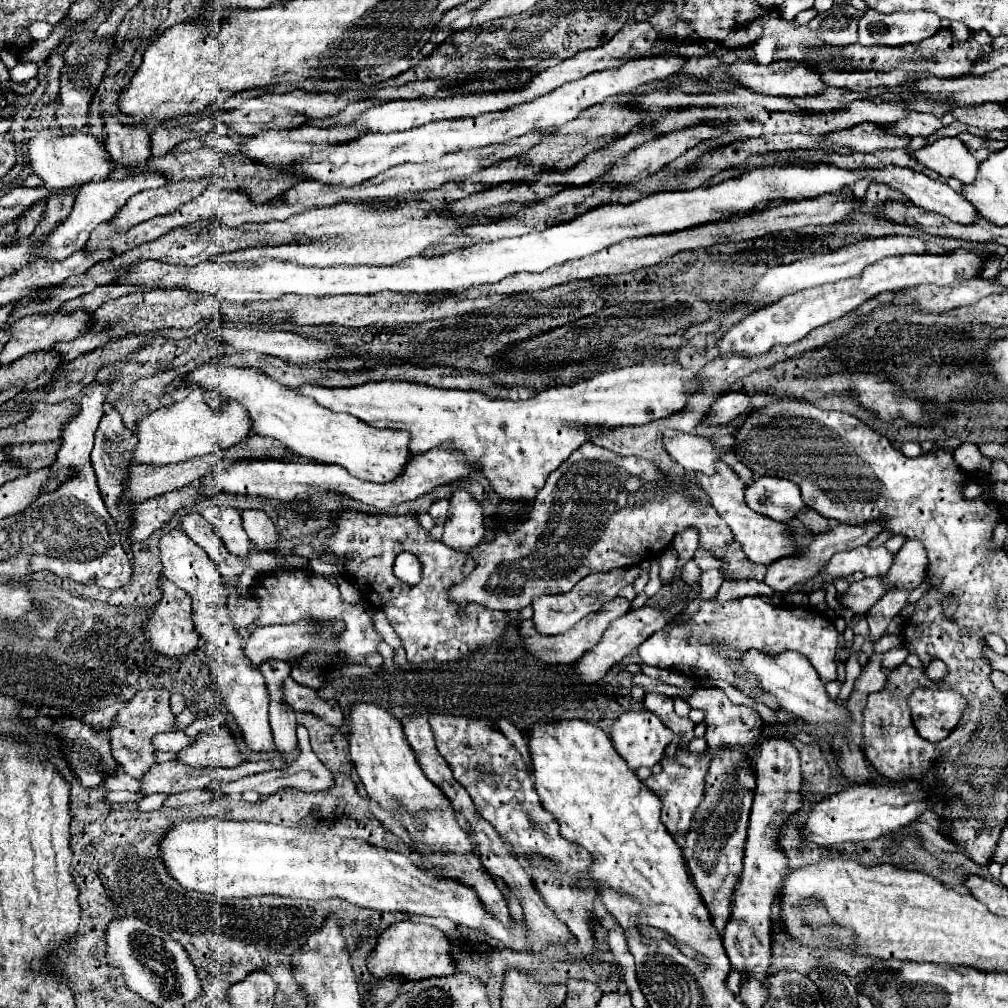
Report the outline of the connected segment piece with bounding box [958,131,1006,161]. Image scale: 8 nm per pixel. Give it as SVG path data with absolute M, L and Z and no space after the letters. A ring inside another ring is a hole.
M968 131L960 133L958 135L964 145L968 147L968 151L972 151L972 155L976 155L976 159L984 161L990 153L996 153L996 151L1002 151L1006 147L1006 141L996 141L996 139L986 139L986 137L976 137Z

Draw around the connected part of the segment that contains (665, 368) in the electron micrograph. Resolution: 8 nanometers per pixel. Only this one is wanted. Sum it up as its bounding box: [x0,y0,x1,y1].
[298,363,698,503]

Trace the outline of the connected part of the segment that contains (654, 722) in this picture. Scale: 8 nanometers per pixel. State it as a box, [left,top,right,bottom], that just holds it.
[612,711,674,769]

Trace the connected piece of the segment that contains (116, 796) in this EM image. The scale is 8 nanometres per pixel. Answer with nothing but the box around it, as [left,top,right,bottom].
[106,791,145,803]

